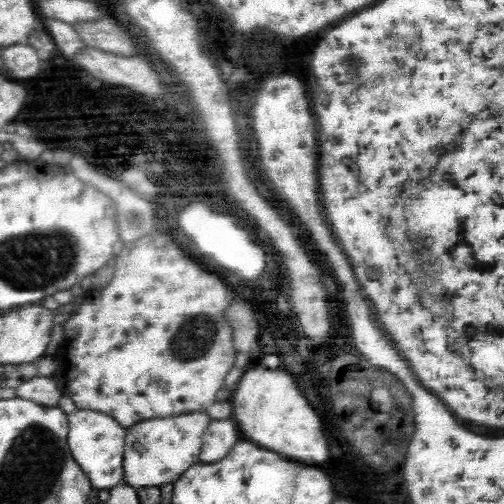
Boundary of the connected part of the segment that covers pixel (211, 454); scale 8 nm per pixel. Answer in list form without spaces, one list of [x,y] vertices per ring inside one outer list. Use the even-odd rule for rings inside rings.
[[[211,420],[202,439],[199,463],[213,464],[226,457],[232,446],[240,440],[236,426],[232,420]]]

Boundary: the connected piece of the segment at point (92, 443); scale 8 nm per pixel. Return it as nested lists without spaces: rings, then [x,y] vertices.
[[[77,409],[67,415],[69,429],[67,443],[70,453],[84,475],[90,480],[92,489],[112,489],[124,480],[125,429],[114,417],[93,409]]]

